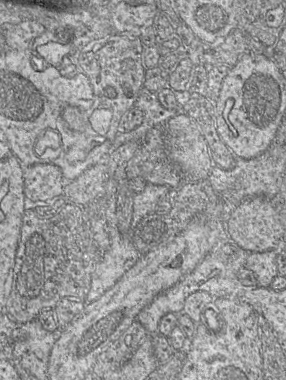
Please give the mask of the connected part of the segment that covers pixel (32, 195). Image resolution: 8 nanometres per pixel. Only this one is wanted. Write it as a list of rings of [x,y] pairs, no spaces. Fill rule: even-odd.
[[[37,163],[24,168],[24,194],[27,202],[51,201],[65,193],[66,180],[59,166]]]

